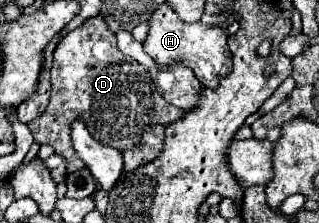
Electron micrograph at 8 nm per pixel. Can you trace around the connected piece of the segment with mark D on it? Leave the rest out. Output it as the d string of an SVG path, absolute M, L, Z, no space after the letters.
M101 16L85 20L57 44L53 52L51 84L53 90L47 110L27 126L39 144L49 144L55 148L55 154L65 156L69 172L83 168L83 162L69 142L69 124L75 116L85 120L95 140L115 148L131 148L151 124L165 126L183 116L181 108L167 104L163 96L159 96L145 66L117 50L116 36L109 32Z

